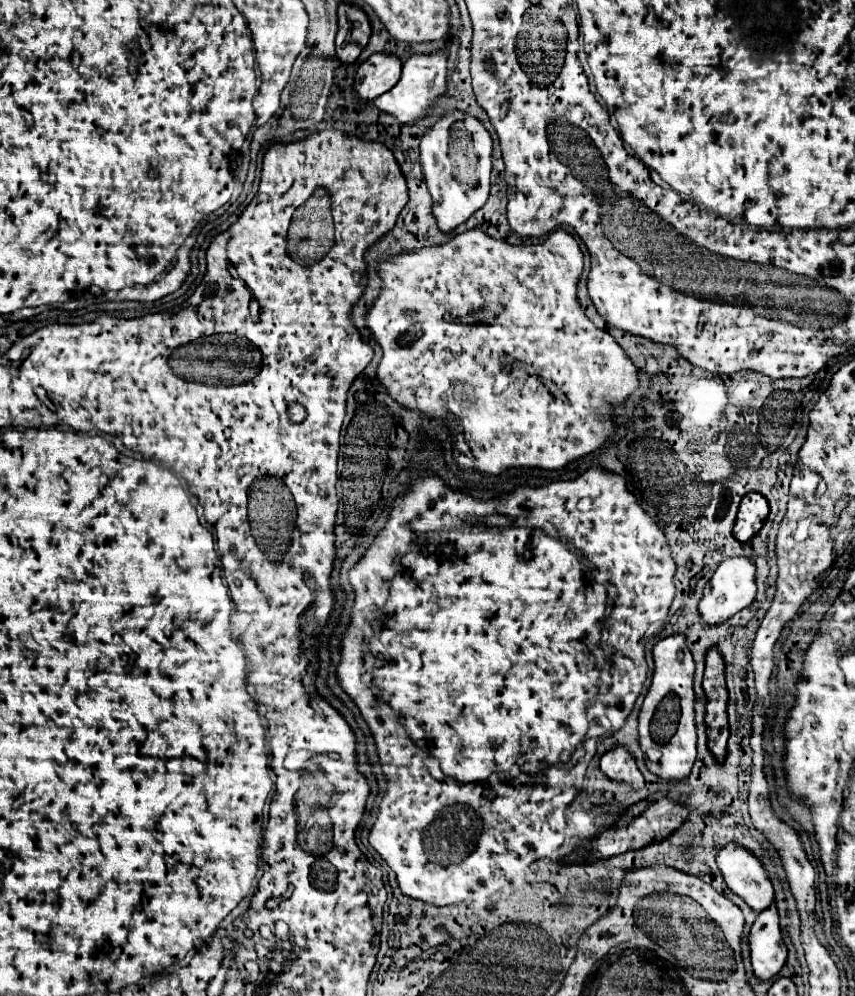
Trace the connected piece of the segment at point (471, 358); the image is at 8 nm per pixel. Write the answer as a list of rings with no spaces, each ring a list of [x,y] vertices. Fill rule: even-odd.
[[[470,229],[458,233],[448,243],[402,251],[384,261],[378,261],[382,289],[374,305],[368,307],[366,311],[368,329],[372,331],[374,339],[380,343],[384,351],[382,361],[378,365],[378,383],[388,389],[388,395],[394,397],[394,401],[398,401],[410,411],[418,411],[422,415],[428,415],[430,419],[452,417],[452,421],[460,427],[460,433],[456,437],[464,439],[464,453],[460,453],[458,449],[454,451],[454,461],[458,463],[460,469],[476,469],[484,475],[500,475],[502,471],[516,467],[540,467],[546,471],[554,471],[566,467],[568,463],[584,455],[594,453],[614,435],[616,431],[614,411],[616,407],[624,405],[626,399],[638,389],[638,369],[632,363],[632,359],[624,353],[624,349],[614,341],[614,337],[606,329],[594,327],[594,323],[586,317],[576,297],[582,271],[584,257],[578,247],[578,241],[564,229],[556,229],[540,245],[510,245],[506,241],[492,239],[480,229]],[[524,363],[532,365],[534,373],[526,371]]]

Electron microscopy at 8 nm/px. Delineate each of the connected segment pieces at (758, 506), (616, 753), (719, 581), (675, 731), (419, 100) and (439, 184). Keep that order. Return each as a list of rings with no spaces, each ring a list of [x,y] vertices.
[[[748,493],[744,495],[740,509],[738,509],[738,517],[736,517],[736,525],[734,525],[734,537],[738,541],[750,541],[766,523],[768,519],[768,501],[764,495],[760,493]]]
[[[616,745],[612,751],[606,751],[602,755],[600,769],[610,779],[630,783],[634,789],[642,789],[646,785],[640,769],[636,765],[636,759],[622,745]]]
[[[738,555],[738,557],[724,559],[718,565],[716,573],[712,575],[712,579],[704,589],[704,597],[698,605],[698,611],[708,625],[716,625],[726,621],[734,613],[738,613],[740,609],[748,607],[754,601],[754,597],[756,597],[756,565],[748,555]]]
[[[664,637],[654,649],[654,677],[640,709],[640,747],[646,753],[646,765],[662,779],[684,779],[696,759],[696,723],[694,723],[694,671],[696,663],[686,645],[686,637]]]
[[[440,49],[436,53],[428,53],[428,55],[422,55],[422,53],[412,55],[404,63],[400,81],[390,91],[386,91],[378,99],[374,99],[374,105],[380,111],[394,115],[400,123],[414,123],[418,117],[422,117],[428,111],[430,103],[446,91],[446,63],[448,63],[448,51],[446,49]]]
[[[456,109],[444,113],[422,135],[420,163],[430,195],[434,199],[434,217],[444,233],[464,223],[474,211],[478,211],[486,203],[492,171],[490,155],[492,155],[490,133],[484,129],[482,121],[468,115],[466,111]]]

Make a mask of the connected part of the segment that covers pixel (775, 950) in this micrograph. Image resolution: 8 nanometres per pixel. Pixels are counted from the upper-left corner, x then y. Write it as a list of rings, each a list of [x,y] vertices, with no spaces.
[[[772,903],[770,909],[764,909],[756,917],[748,943],[750,943],[752,967],[758,979],[770,979],[782,969],[788,949],[782,939],[780,915],[776,903]]]

